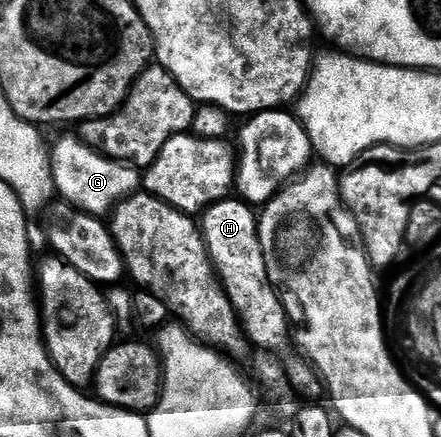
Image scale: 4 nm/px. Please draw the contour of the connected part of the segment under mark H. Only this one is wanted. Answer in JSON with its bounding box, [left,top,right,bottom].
[201,199,288,347]

